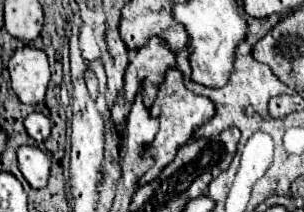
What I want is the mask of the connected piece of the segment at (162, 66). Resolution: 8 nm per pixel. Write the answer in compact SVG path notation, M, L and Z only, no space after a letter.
M153 37L147 45L137 49L137 55L131 59L125 73L123 93L119 95L115 109L111 109L117 131L125 131L125 115L129 113L129 105L135 93L143 93L143 101L147 101L147 107L151 107L159 85L165 81L167 69L171 67L175 67L175 53L167 47L165 39Z

